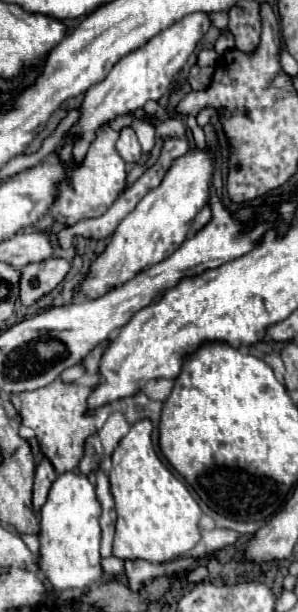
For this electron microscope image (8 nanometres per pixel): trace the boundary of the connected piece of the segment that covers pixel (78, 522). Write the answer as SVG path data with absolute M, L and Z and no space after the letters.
M67 471L53 481L47 501L41 507L39 567L55 591L67 591L67 589L85 591L93 583L101 581L103 569L99 555L99 543L101 543L99 517L101 517L101 503L87 475L79 471Z

